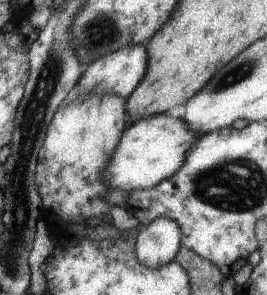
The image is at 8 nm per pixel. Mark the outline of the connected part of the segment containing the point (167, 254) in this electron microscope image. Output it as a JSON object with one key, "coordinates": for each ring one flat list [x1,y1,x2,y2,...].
{"coordinates":[[156,218,141,229,136,239,136,254,148,268,159,268,176,259,180,249,180,225,168,218]]}

